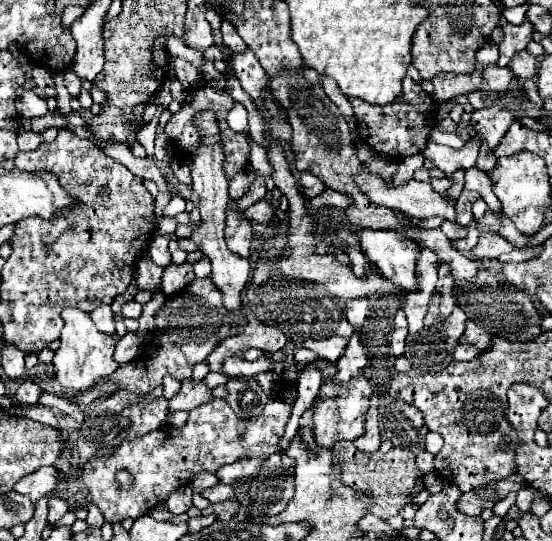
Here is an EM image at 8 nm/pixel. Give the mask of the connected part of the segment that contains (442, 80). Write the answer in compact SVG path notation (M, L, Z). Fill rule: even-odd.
M477 72L471 74L437 74L433 80L435 92L433 96L437 100L453 100L459 94L467 94L471 90L483 90L485 82Z

